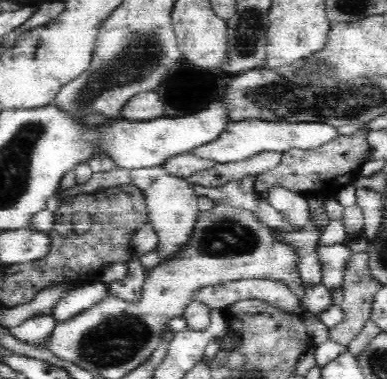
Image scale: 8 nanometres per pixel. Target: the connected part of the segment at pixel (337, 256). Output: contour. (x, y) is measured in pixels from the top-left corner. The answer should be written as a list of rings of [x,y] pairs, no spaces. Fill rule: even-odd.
[[[344,244],[316,246],[316,254],[321,266],[321,283],[330,290],[342,290],[344,269],[353,251]]]

